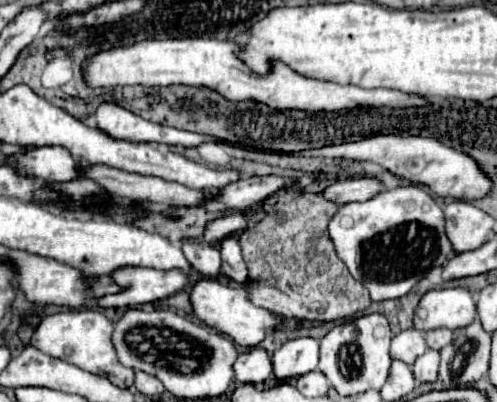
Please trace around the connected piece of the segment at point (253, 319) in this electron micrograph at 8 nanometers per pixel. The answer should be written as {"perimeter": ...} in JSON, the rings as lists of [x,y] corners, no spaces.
{"perimeter":[[[201,278],[191,292],[191,304],[195,314],[199,316],[201,322],[207,326],[215,328],[217,332],[229,336],[235,344],[243,348],[253,348],[259,346],[259,342],[265,340],[267,334],[271,334],[275,328],[281,326],[281,316],[275,312],[269,312],[265,308],[255,306],[249,300],[249,294],[245,288],[229,288],[225,282],[219,282],[215,278]]]}

